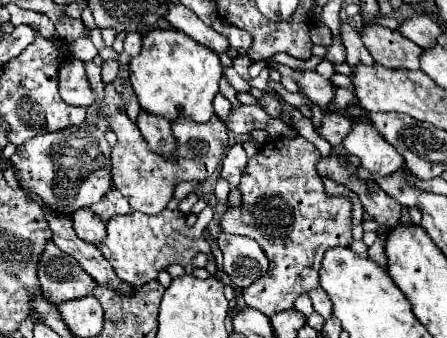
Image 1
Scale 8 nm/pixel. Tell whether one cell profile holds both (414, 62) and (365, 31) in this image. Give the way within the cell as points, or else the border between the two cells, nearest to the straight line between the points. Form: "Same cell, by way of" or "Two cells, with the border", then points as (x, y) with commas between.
Same cell, by way of (413, 63)

